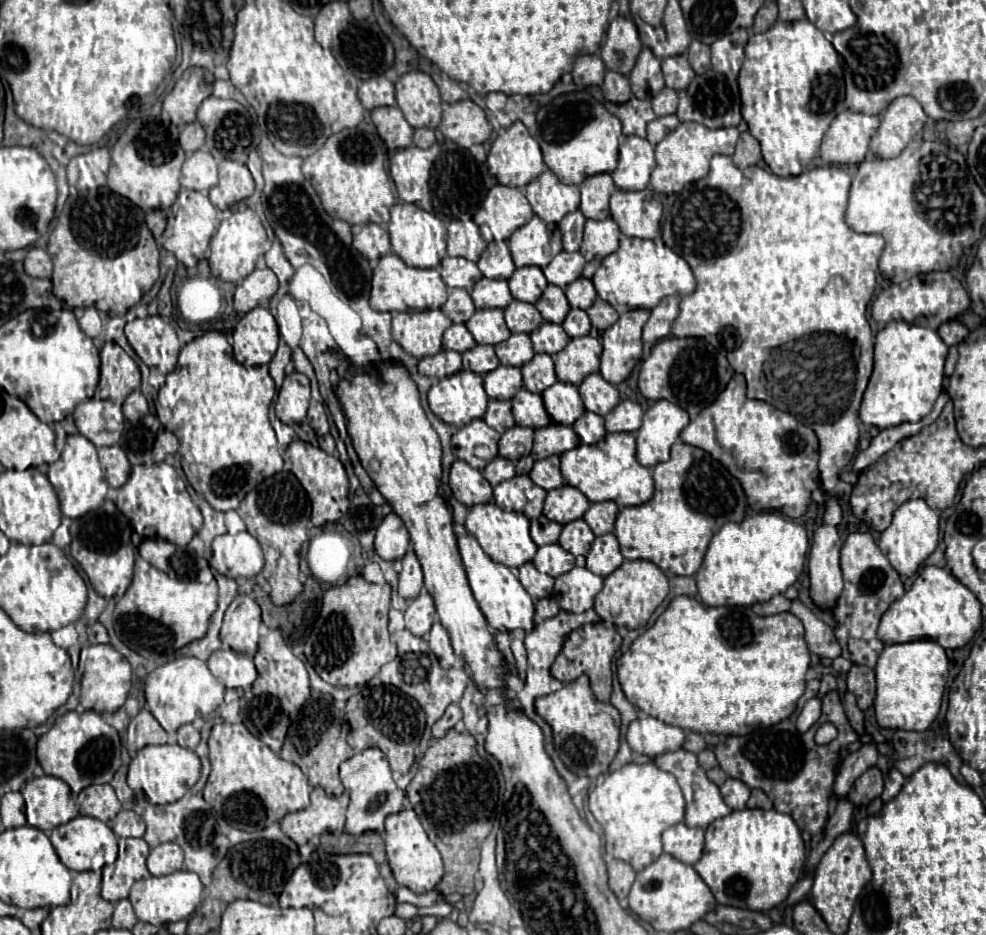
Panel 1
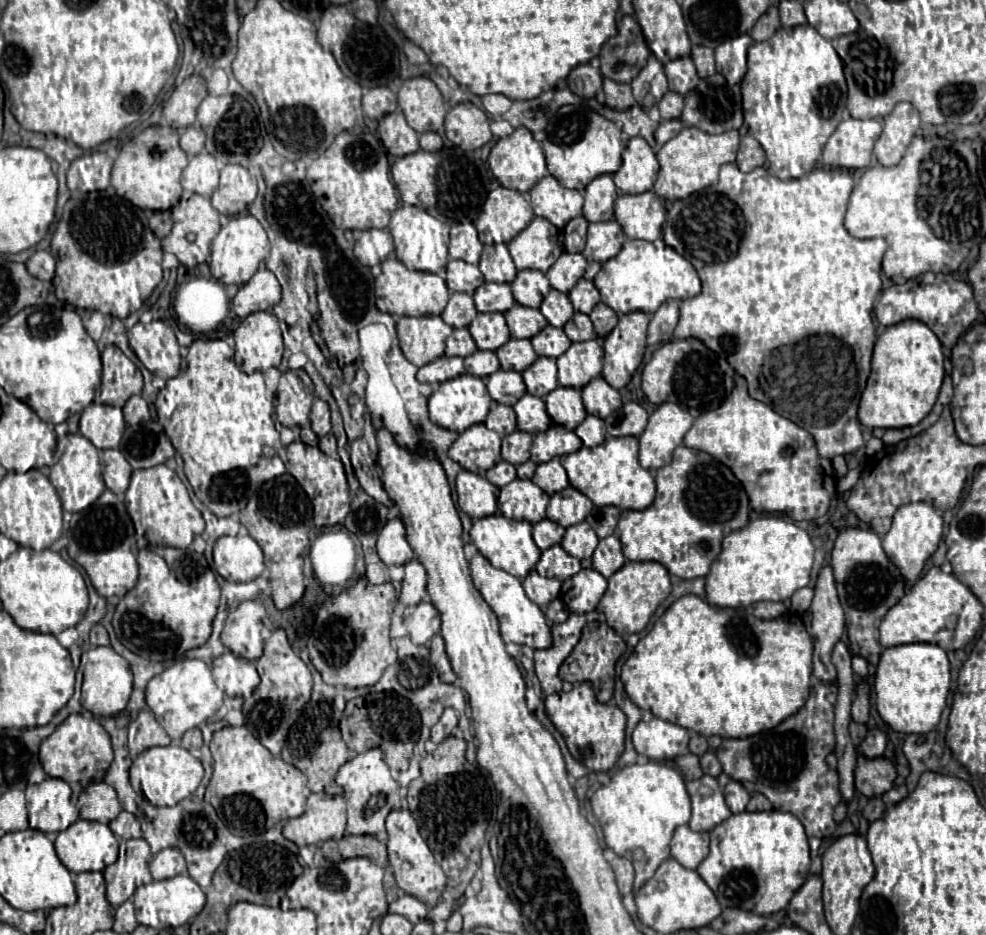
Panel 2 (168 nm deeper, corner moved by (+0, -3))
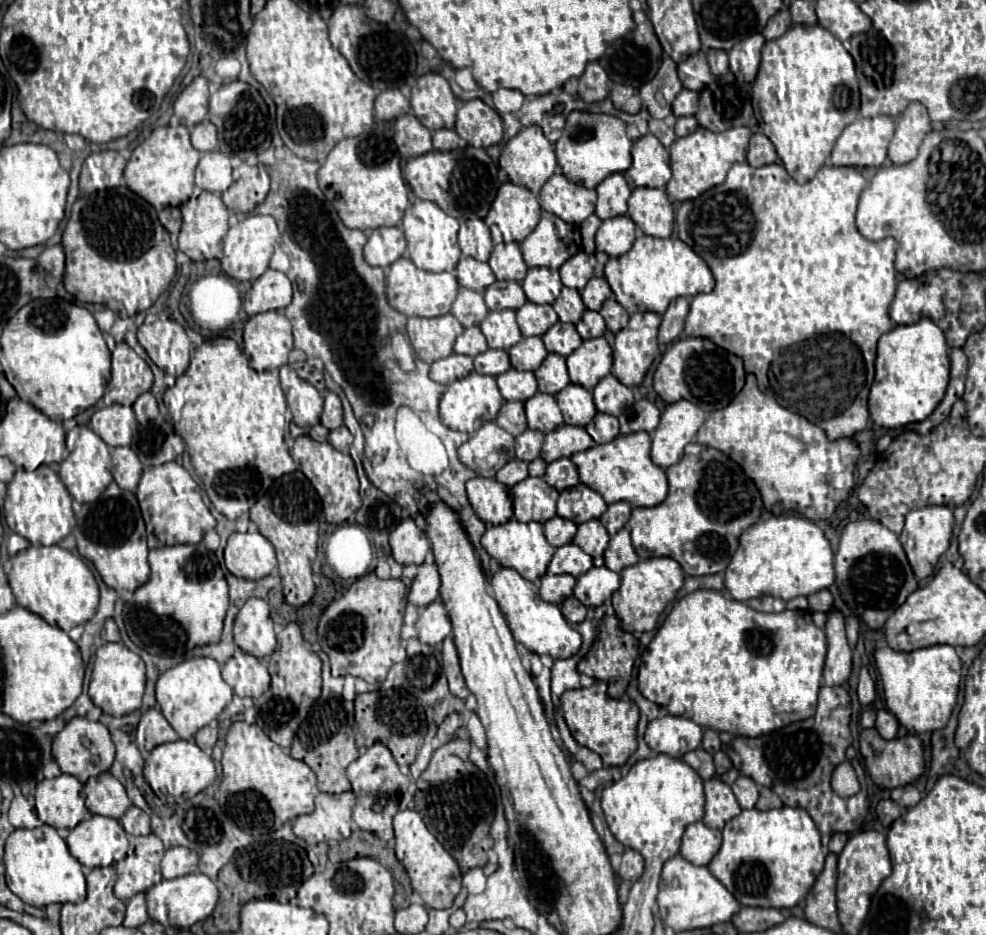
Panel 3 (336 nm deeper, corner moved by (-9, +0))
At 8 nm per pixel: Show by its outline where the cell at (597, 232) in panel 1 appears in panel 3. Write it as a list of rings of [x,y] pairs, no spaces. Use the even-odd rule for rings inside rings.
[[[628,215],[606,219],[596,233],[596,251],[602,251],[610,257],[620,257],[630,251],[634,235],[636,225]]]

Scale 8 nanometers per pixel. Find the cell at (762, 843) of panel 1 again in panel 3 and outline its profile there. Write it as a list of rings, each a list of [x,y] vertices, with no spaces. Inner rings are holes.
[[[800,807],[742,811],[726,823],[722,837],[722,847],[708,869],[740,905],[790,909],[804,899],[824,867],[820,831]]]

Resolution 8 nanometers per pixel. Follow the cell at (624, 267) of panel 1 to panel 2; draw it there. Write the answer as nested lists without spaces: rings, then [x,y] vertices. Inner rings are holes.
[[[627,240],[615,258],[601,264],[601,270],[593,282],[601,292],[601,302],[605,302],[617,314],[635,310],[653,314],[669,298],[683,300],[701,292],[701,280],[691,262],[665,244],[645,240]]]

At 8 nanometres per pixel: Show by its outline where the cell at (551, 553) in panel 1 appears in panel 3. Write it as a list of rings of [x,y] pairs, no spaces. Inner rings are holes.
[[[566,543],[566,545],[556,549],[556,553],[554,553],[554,557],[552,557],[550,565],[548,565],[548,571],[554,573],[554,575],[568,573],[568,575],[580,577],[590,567],[592,567],[592,557],[586,555],[578,545]]]

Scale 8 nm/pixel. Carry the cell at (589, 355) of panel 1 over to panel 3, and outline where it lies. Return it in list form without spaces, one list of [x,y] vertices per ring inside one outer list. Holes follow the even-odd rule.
[[[604,337],[586,339],[566,357],[570,381],[592,391],[594,385],[612,369],[612,347]]]

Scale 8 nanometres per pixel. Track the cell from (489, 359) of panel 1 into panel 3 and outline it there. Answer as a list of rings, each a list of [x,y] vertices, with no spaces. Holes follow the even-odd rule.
[[[488,349],[488,351],[474,357],[474,371],[476,373],[496,377],[496,375],[508,371],[508,369],[510,369],[510,359],[508,359],[506,351]]]

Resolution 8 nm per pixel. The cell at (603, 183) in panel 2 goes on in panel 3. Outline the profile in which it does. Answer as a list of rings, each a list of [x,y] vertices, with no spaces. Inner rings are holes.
[[[622,173],[608,175],[598,187],[598,203],[596,203],[596,215],[600,219],[610,219],[626,213],[626,201],[630,197],[630,187]]]

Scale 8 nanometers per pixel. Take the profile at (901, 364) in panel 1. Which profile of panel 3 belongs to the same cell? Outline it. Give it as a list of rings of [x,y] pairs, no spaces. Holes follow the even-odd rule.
[[[930,319],[912,325],[898,325],[878,341],[876,379],[870,389],[868,409],[876,425],[900,429],[908,423],[924,421],[942,401],[950,375],[950,357],[946,337]]]

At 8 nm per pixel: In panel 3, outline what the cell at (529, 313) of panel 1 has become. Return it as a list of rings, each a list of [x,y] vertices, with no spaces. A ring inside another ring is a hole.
[[[526,301],[526,305],[522,305],[522,309],[516,311],[516,321],[524,337],[540,337],[558,321],[558,315],[554,313],[552,305],[538,305]]]

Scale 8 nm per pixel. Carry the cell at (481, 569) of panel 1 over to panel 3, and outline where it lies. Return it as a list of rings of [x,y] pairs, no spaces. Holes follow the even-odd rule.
[[[500,567],[496,573],[492,573],[492,593],[506,617],[506,623],[514,639],[524,647],[528,647],[530,651],[538,655],[546,653],[552,659],[558,659],[558,657],[570,657],[580,649],[582,643],[580,633],[566,623],[564,615],[556,605],[542,601],[538,595],[538,587],[532,581],[524,581],[524,577],[518,571],[510,567]]]

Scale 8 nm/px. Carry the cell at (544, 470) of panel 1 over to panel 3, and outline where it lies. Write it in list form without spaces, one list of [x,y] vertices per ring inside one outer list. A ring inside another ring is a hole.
[[[566,457],[548,463],[548,469],[546,469],[544,479],[546,479],[548,485],[552,485],[552,487],[558,489],[558,491],[570,489],[570,487],[574,487],[574,485],[580,483],[576,465],[574,465],[570,459],[566,459]]]

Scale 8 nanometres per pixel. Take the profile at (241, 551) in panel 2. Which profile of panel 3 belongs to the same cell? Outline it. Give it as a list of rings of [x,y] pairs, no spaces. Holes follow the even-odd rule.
[[[232,533],[224,549],[226,569],[242,579],[262,579],[276,567],[272,543],[254,533]]]

